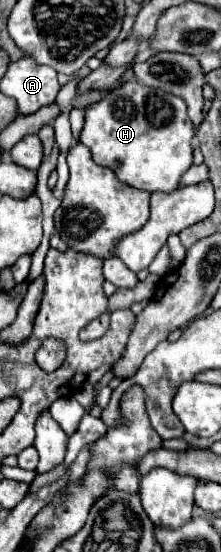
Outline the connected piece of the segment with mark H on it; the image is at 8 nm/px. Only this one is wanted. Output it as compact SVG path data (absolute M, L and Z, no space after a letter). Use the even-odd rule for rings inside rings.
M128 81L86 109L80 141L92 151L94 161L112 169L124 185L150 193L172 193L192 165L192 135L194 125L186 115L184 99L138 81Z

